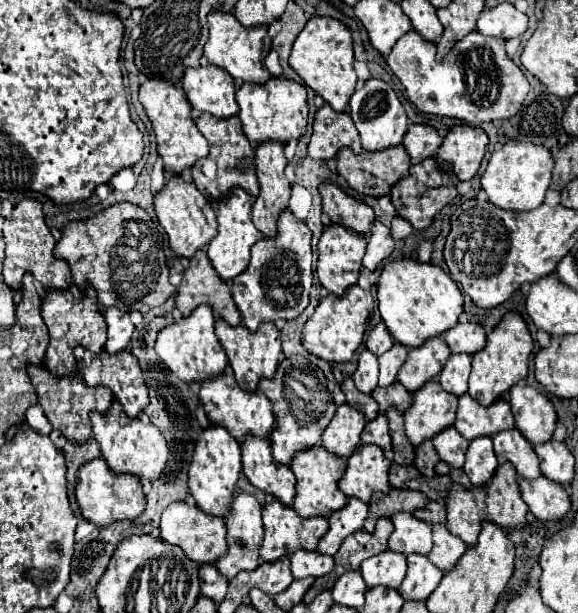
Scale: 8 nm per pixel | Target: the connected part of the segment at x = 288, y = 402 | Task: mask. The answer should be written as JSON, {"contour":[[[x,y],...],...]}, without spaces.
{"contour":[[[292,355],[280,361],[278,371],[272,379],[262,377],[258,383],[258,389],[272,401],[274,405],[274,429],[270,433],[272,437],[272,455],[284,463],[290,465],[290,459],[296,451],[308,449],[312,445],[320,445],[320,435],[328,427],[336,405],[332,399],[332,393],[326,387],[326,377],[318,365],[314,365],[310,359],[302,355]]]}

